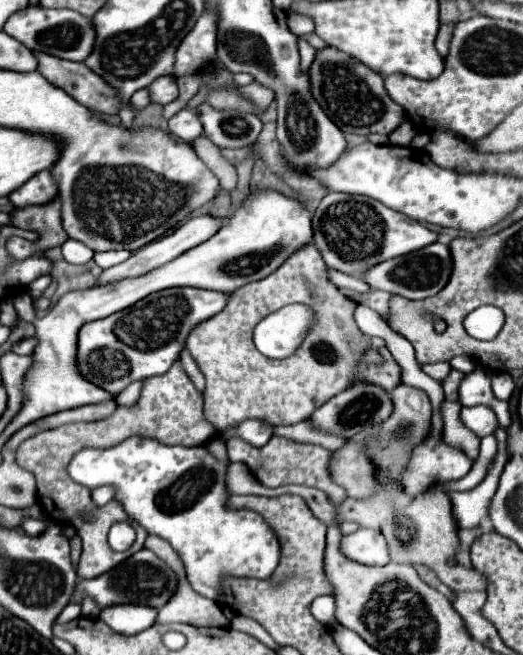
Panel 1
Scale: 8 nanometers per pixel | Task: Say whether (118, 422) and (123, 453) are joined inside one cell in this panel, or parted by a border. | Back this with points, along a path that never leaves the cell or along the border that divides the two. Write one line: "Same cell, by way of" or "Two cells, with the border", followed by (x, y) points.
Two cells, with the border (70, 463), (70, 460), (84, 448), (111, 448), (121, 444), (130, 436), (143, 436), (147, 439), (159, 440), (164, 444), (177, 445)

